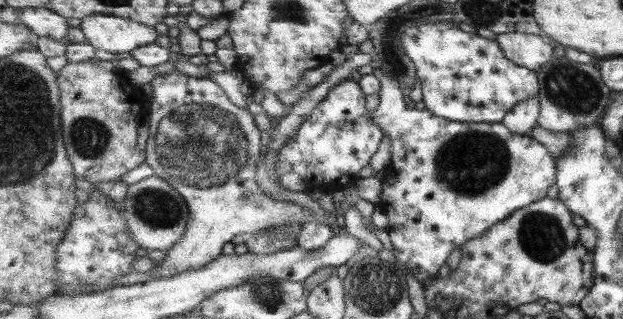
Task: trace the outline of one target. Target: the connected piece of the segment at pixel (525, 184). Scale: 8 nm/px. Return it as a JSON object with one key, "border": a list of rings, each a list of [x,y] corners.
{"border":[[[374,69],[373,72],[381,81],[382,87],[379,92],[381,99],[380,108],[374,111],[371,120],[377,126],[381,127],[385,136],[389,136],[391,144],[390,165],[387,167],[388,171],[385,180],[381,182],[383,190],[381,196],[377,198],[377,202],[390,218],[390,227],[387,232],[392,242],[395,261],[400,265],[405,265],[409,269],[409,273],[424,285],[426,282],[437,278],[438,272],[445,266],[449,254],[453,250],[457,250],[457,248],[461,249],[467,240],[482,237],[491,226],[495,223],[506,221],[516,210],[521,210],[522,208],[533,205],[535,202],[547,199],[549,188],[553,184],[557,184],[558,161],[555,160],[551,152],[543,144],[539,143],[539,141],[533,139],[531,136],[513,134],[503,123],[489,124],[449,121],[433,114],[427,108],[422,110],[409,109],[404,106],[405,97],[403,96],[402,88],[398,80],[393,75],[387,74],[383,69]]]}

